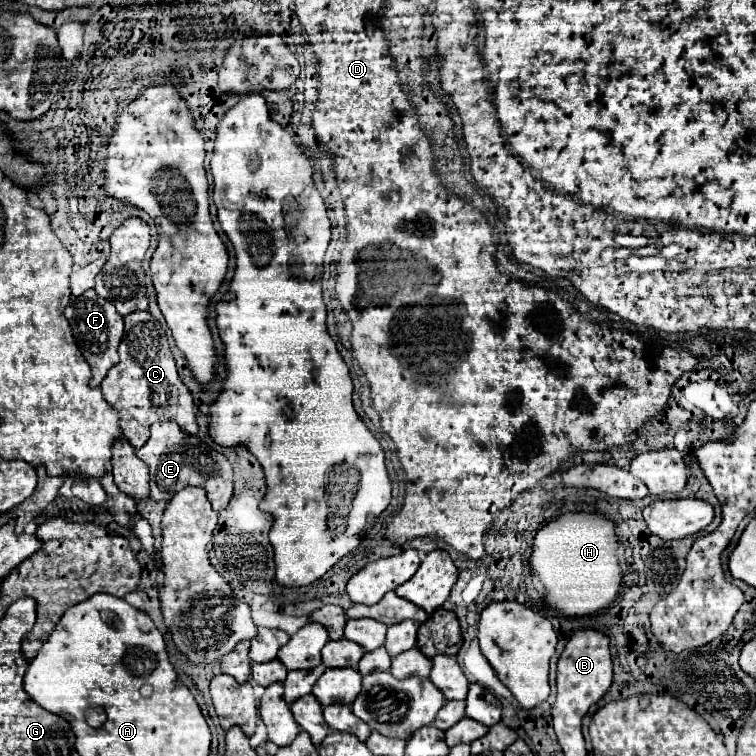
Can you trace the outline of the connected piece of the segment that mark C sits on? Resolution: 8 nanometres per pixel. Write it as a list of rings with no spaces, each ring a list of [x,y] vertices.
[[[126,316],[124,318],[124,324],[126,324],[126,332],[124,332],[124,338],[122,338],[122,344],[118,348],[118,354],[120,354],[120,362],[110,368],[108,376],[102,380],[102,394],[104,398],[108,400],[108,404],[118,410],[120,414],[120,428],[124,430],[124,436],[126,440],[134,446],[134,448],[142,448],[146,444],[146,440],[150,438],[150,426],[156,424],[156,422],[176,422],[180,426],[182,432],[190,434],[190,436],[196,436],[198,432],[198,424],[196,424],[196,418],[194,418],[194,404],[192,404],[192,394],[190,390],[182,384],[180,376],[178,376],[178,370],[176,370],[176,360],[170,352],[170,346],[168,346],[168,340],[166,340],[166,332],[164,328],[158,324],[158,322],[138,322],[134,324],[132,316]]]

